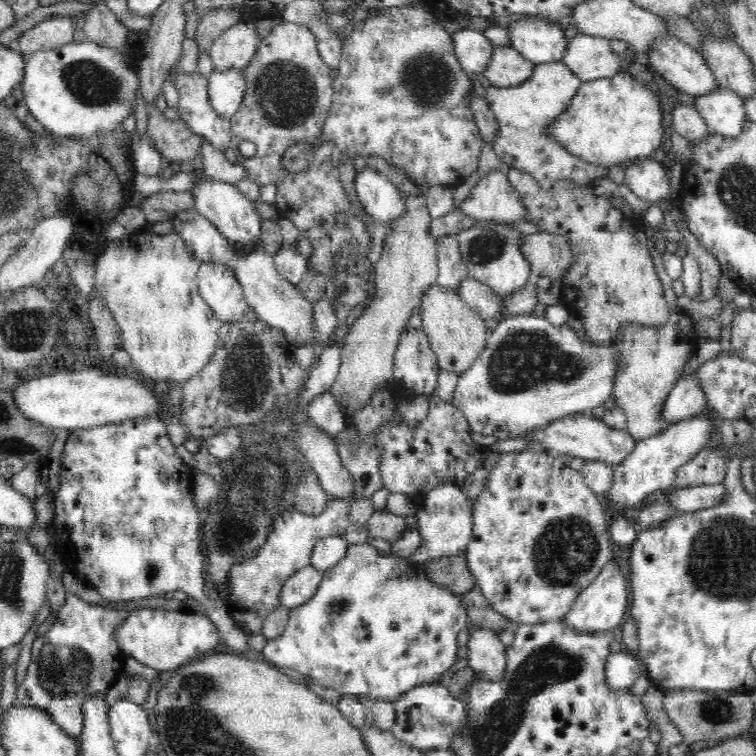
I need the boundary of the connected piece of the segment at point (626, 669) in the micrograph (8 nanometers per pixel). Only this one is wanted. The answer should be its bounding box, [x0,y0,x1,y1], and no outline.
[605,652,646,690]

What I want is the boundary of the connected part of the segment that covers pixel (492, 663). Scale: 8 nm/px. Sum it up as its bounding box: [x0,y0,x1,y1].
[468,626,507,680]

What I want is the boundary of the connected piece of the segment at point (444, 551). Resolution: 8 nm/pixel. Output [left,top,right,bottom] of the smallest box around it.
[406,483,474,566]

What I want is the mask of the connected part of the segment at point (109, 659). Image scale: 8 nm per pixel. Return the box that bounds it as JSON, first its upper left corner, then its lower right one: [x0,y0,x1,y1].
[17,593,133,737]

